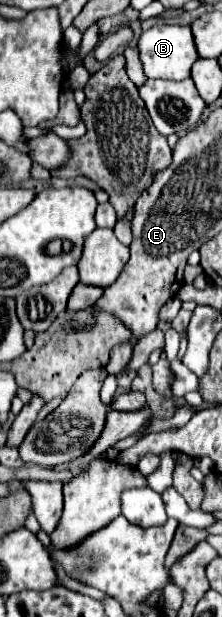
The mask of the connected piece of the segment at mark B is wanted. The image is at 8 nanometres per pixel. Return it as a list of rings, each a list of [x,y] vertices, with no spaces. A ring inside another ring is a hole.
[[[155,25],[147,29],[139,37],[139,53],[141,53],[145,75],[149,79],[171,79],[171,81],[189,79],[191,67],[199,59],[199,53],[195,51],[195,39],[191,35],[191,29],[183,25]]]

